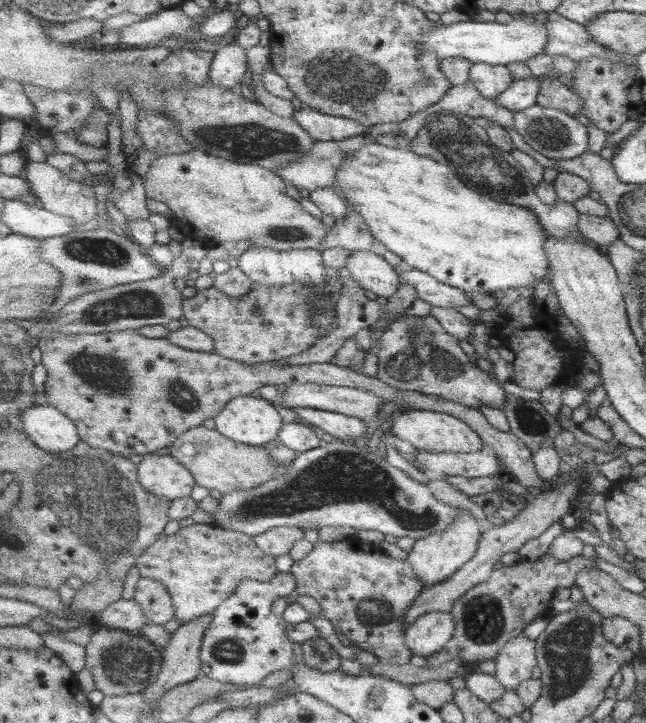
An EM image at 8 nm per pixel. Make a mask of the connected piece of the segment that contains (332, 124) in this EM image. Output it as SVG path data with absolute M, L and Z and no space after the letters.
M305 105L296 109L294 115L316 141L343 141L356 135L365 135L370 127L357 120L324 114Z

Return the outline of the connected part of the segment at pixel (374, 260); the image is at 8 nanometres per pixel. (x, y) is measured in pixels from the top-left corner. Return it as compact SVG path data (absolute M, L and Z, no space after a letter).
M372 250L353 251L346 267L365 289L387 299L397 294L402 285L400 269Z

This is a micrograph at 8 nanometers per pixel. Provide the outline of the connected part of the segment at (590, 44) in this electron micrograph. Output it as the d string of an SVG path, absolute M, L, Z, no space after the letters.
M557 10L548 12L548 16L550 43L544 54L550 57L565 55L577 64L592 56L618 59L618 54L592 40L586 25L566 18Z

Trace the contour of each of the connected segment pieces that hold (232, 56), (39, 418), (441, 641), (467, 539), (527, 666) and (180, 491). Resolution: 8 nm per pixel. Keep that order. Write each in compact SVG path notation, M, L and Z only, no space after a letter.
M233 42L216 51L213 63L212 81L222 88L238 90L250 70L248 52L239 43Z
M44 401L36 407L28 408L21 416L28 437L37 442L38 447L50 453L68 453L77 448L81 434L77 425L60 408Z
M432 611L407 629L406 638L414 654L430 658L446 648L456 631L457 619L452 612Z
M463 509L461 515L457 517L458 522L452 528L418 540L414 550L409 553L408 561L413 564L418 576L421 576L426 586L448 580L477 555L484 536L478 520L474 518L470 510L466 509Z
M522 633L502 648L496 663L498 680L508 689L517 690L523 682L532 679L532 672L539 666L537 640Z
M149 455L139 459L141 483L151 493L176 500L192 496L197 478L174 456Z

